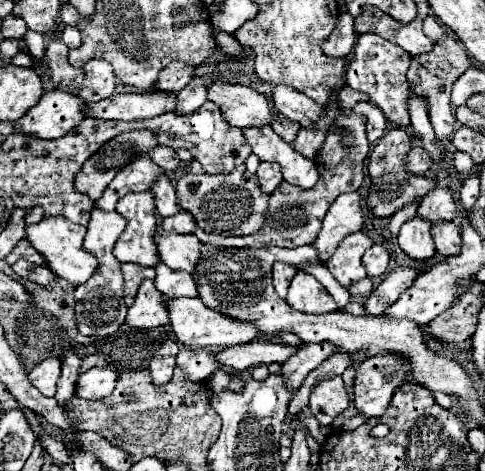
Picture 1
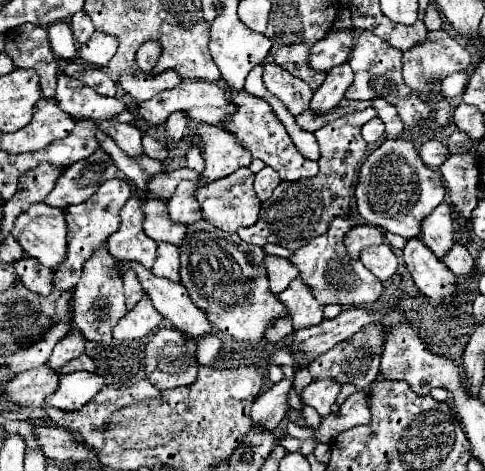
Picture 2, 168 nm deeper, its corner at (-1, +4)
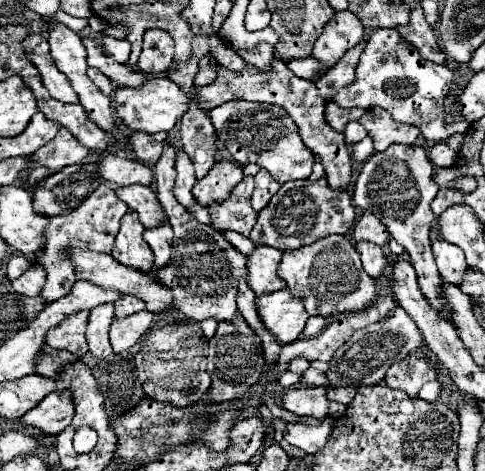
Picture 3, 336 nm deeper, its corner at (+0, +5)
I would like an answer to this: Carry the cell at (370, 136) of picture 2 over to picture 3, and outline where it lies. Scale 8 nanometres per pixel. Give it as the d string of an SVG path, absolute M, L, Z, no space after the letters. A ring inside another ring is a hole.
M366 135L360 143L356 143L352 147L352 155L354 155L356 161L366 161L368 155L372 155L372 151L374 151L374 145L372 145L372 137L370 135Z

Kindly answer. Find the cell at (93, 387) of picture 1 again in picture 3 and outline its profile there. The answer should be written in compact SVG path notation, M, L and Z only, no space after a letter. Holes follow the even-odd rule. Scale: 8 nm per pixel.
M52 391L32 411L22 417L22 423L42 429L44 435L62 433L74 417L70 391Z

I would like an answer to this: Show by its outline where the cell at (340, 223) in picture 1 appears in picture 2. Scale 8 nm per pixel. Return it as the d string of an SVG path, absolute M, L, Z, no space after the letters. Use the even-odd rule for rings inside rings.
M337 218L331 222L327 234L313 238L309 244L295 250L293 256L289 258L289 262L299 270L299 280L313 290L313 296L317 296L319 304L323 306L329 304L337 304L345 308L367 306L373 304L383 292L383 284L361 264L361 260L349 260L343 238L351 228L353 228L351 218Z

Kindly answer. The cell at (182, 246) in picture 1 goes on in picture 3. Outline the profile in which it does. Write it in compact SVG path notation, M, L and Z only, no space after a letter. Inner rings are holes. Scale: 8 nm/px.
M126 185L118 187L116 195L120 195L120 199L124 199L124 203L140 215L140 221L146 229L154 229L168 223L168 215L156 197L156 191L152 191L150 187Z

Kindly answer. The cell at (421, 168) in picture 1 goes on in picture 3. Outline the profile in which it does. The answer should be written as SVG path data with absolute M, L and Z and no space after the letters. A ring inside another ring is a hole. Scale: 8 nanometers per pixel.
M436 143L432 149L430 149L430 161L442 169L442 167L452 167L456 163L456 153L446 145L446 143Z

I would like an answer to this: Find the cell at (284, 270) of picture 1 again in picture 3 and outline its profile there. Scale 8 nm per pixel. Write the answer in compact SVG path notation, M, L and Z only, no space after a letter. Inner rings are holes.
M258 245L256 251L248 257L248 285L256 295L280 291L286 287L284 279L278 277L278 265L282 251L266 245Z

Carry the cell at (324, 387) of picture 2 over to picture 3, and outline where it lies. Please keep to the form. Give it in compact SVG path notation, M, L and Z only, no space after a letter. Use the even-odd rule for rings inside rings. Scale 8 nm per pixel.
M298 387L290 389L282 399L284 409L296 415L310 415L316 419L328 417L330 399L326 397L326 387Z

